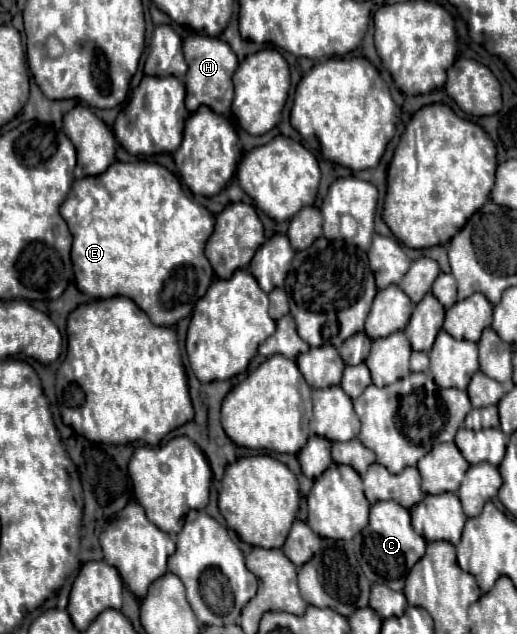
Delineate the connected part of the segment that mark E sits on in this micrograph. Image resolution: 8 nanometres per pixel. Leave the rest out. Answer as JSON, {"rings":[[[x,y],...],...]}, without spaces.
{"rings":[[[114,162],[104,174],[100,176],[88,176],[88,178],[80,178],[72,184],[64,204],[60,206],[60,214],[66,220],[74,242],[72,242],[72,264],[74,264],[74,276],[76,276],[76,284],[78,290],[94,296],[94,298],[112,298],[112,296],[126,296],[132,298],[150,318],[152,322],[156,322],[158,326],[174,326],[178,320],[182,320],[184,316],[188,316],[194,308],[194,304],[198,302],[198,298],[202,298],[210,286],[210,282],[214,280],[214,272],[210,262],[204,256],[204,244],[210,238],[212,230],[214,230],[214,216],[204,208],[189,194],[187,194],[180,186],[180,180],[164,166],[156,164],[156,162]]]}

